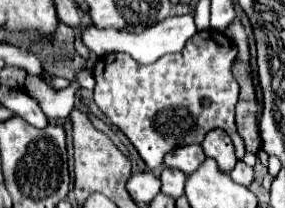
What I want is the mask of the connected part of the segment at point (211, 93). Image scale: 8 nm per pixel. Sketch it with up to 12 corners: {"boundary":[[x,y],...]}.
{"boundary":[[213,29],[139,65],[103,55],[95,103],[149,169],[235,127],[235,43]]}

